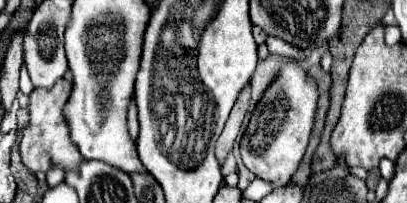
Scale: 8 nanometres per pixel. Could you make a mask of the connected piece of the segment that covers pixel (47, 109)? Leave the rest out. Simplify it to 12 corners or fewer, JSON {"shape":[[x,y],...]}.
{"shape":[[73,85],[33,89],[19,153],[33,175],[79,169],[63,109]]}

